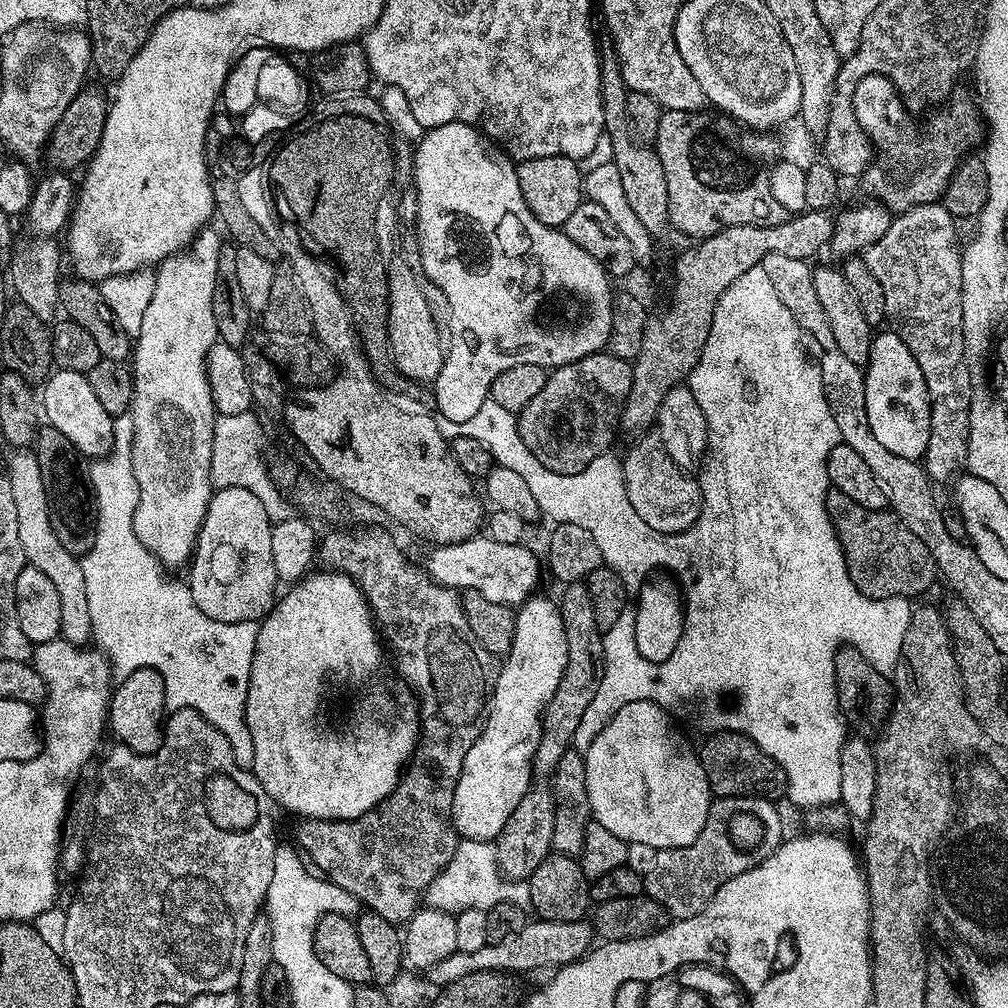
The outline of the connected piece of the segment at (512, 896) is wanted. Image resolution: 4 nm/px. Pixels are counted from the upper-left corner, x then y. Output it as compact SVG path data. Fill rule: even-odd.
M486 840L459 841L460 845L451 849L446 866L434 878L434 882L424 893L422 900L427 907L443 912L457 913L462 910L482 910L498 906L498 902L510 902L525 910L531 909L530 890L522 880L508 880L500 873L495 843Z

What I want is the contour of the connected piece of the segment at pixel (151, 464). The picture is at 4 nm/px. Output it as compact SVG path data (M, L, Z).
M212 226L201 228L187 248L176 252L172 256L167 256L165 260L161 260L159 264L155 265L154 294L146 309L146 314L143 315L141 332L139 336L135 337L134 351L130 356L130 371L132 373L132 406L130 411L134 418L132 461L134 462L134 478L138 478L138 506L132 515L134 518L134 534L138 534L138 542L142 542L142 546L150 549L156 559L168 570L180 567L180 569L183 569L191 561L192 552L196 549L196 539L200 533L202 522L206 518L206 510L210 506L210 498L214 491L211 480L211 448L212 431L215 428L218 413L210 394L208 371L204 369L204 362L208 358L208 349L218 340L216 323L214 322L214 286L218 274L218 254L222 247L222 241L220 241L221 233L217 232L212 229Z

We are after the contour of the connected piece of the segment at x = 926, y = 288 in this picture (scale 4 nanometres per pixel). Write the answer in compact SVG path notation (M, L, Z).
M943 203L914 206L899 213L893 219L890 230L886 230L878 242L862 253L866 266L870 266L870 274L874 274L878 286L882 286L882 298L886 298L886 320L891 331L896 332L902 342L906 342L910 354L914 354L918 361L922 378L926 378L926 390L930 398L930 446L926 446L924 451L922 467L932 482L951 481L968 463L970 406L974 389L962 330L962 248L959 243L956 245L956 226L957 221Z

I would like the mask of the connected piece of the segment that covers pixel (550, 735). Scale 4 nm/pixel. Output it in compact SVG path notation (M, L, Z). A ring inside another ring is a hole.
M587 583L569 584L563 591L558 596L558 607L566 630L566 670L562 682L558 682L558 690L554 690L554 698L544 708L538 750L532 759L532 778L536 782L551 781L562 754L572 748L574 730L578 730L578 722L582 722L582 714L586 714L594 694L598 694L604 669L604 632L596 621Z

